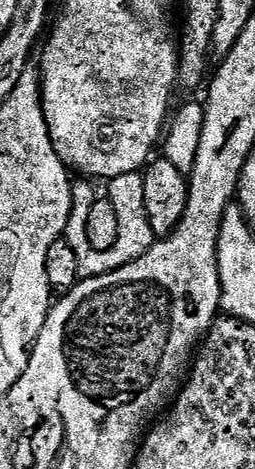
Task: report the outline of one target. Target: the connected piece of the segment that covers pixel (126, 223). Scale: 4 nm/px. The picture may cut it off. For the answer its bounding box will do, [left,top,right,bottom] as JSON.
[66,172,157,279]

